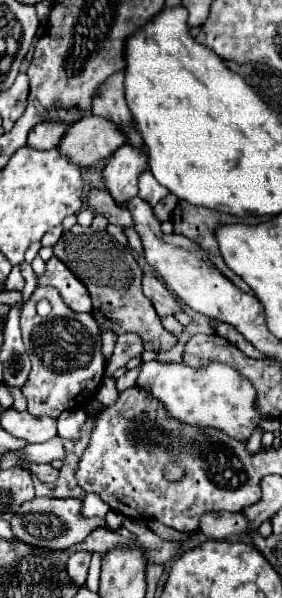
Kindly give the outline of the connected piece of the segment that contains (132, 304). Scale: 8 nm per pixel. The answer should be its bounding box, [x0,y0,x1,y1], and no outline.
[53,225,177,351]

